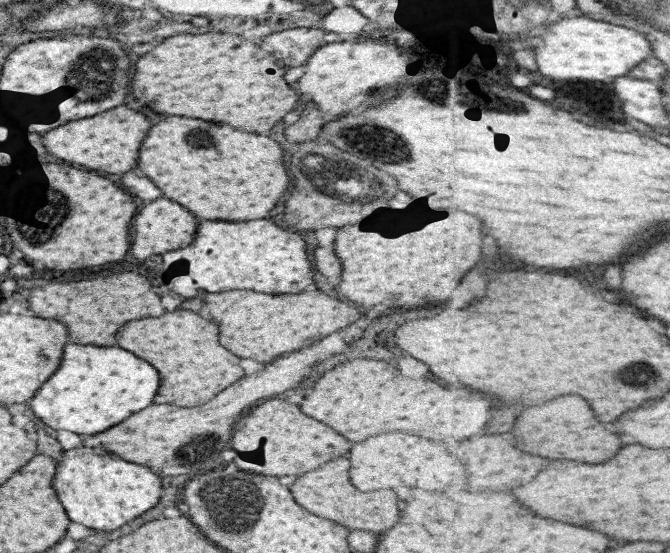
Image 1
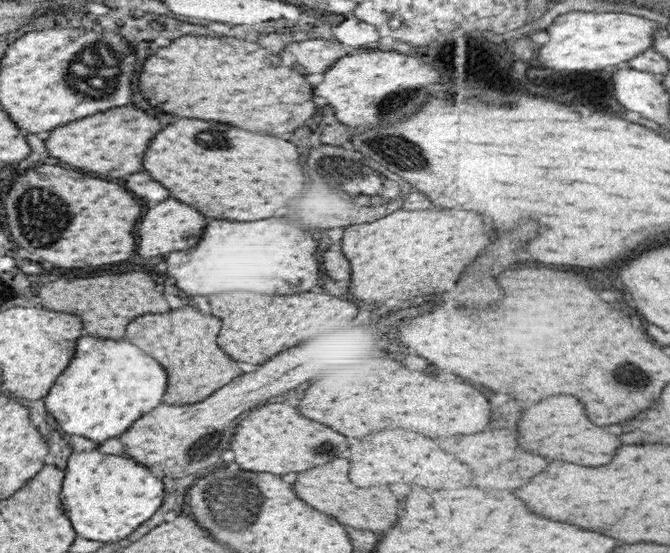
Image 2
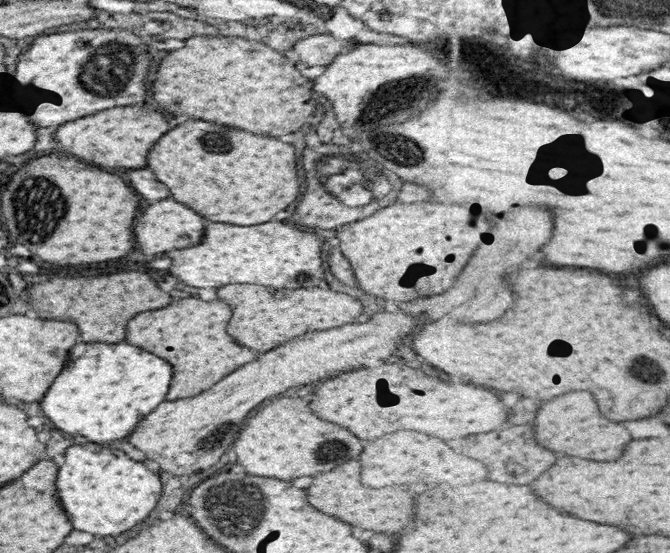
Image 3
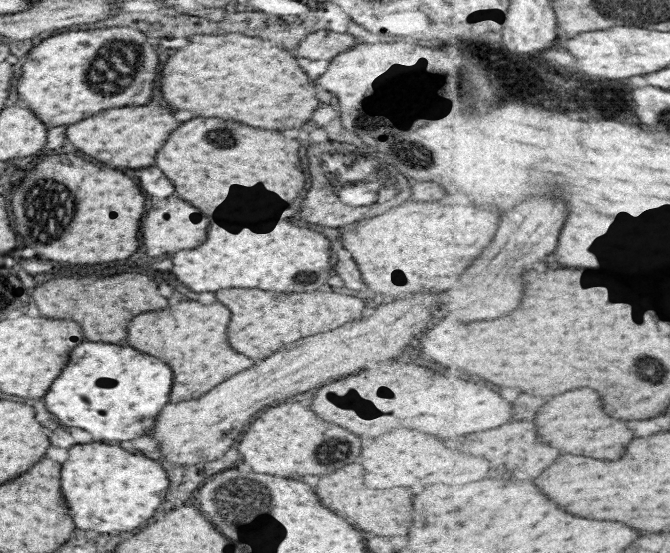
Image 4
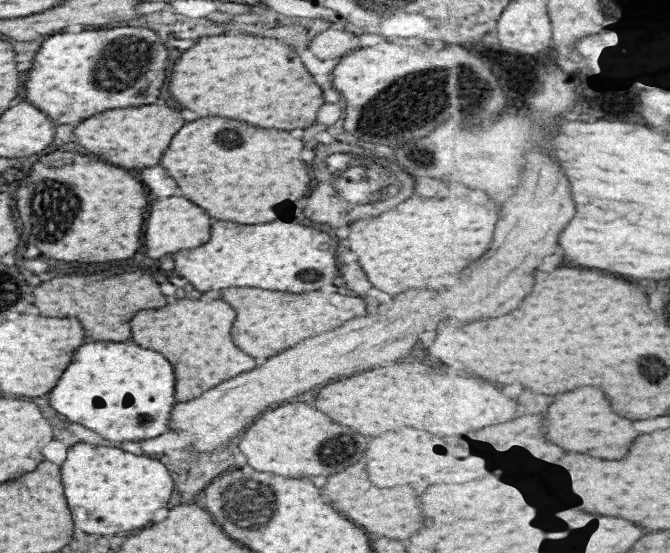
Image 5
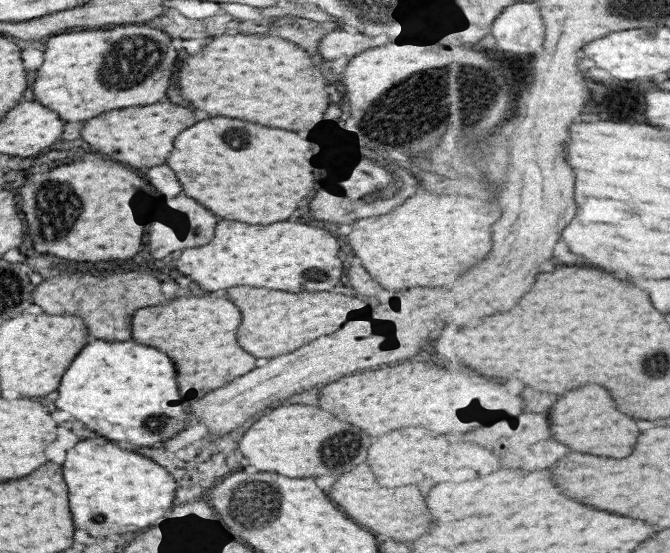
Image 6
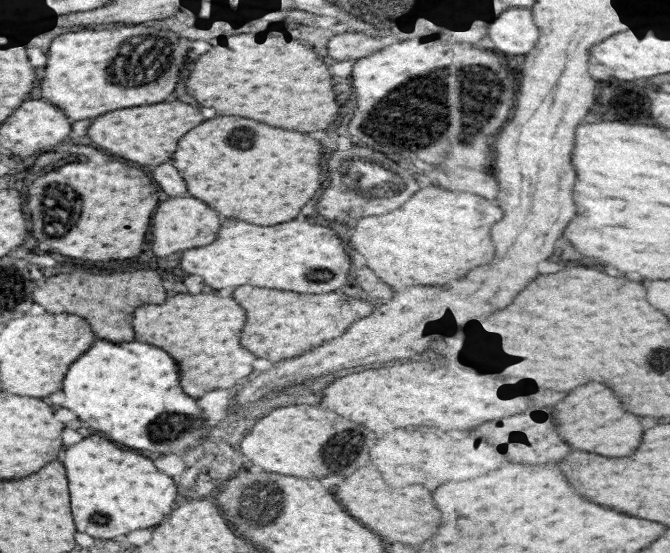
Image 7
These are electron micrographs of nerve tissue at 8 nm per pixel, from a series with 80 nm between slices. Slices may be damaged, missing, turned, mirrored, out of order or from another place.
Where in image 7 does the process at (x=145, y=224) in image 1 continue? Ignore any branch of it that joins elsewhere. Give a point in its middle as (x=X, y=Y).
(x=180, y=223)

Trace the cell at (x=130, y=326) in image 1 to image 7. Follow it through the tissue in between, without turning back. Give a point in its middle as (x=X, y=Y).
(x=201, y=333)

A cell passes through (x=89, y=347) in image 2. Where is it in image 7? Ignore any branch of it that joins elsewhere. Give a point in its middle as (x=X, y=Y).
(x=130, y=391)

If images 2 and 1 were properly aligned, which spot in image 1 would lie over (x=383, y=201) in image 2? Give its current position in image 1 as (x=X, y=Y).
(x=376, y=198)

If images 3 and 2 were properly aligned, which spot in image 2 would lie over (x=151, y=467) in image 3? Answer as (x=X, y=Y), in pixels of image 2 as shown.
(x=156, y=468)

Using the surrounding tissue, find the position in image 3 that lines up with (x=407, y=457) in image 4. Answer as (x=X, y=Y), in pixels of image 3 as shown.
(x=412, y=456)

